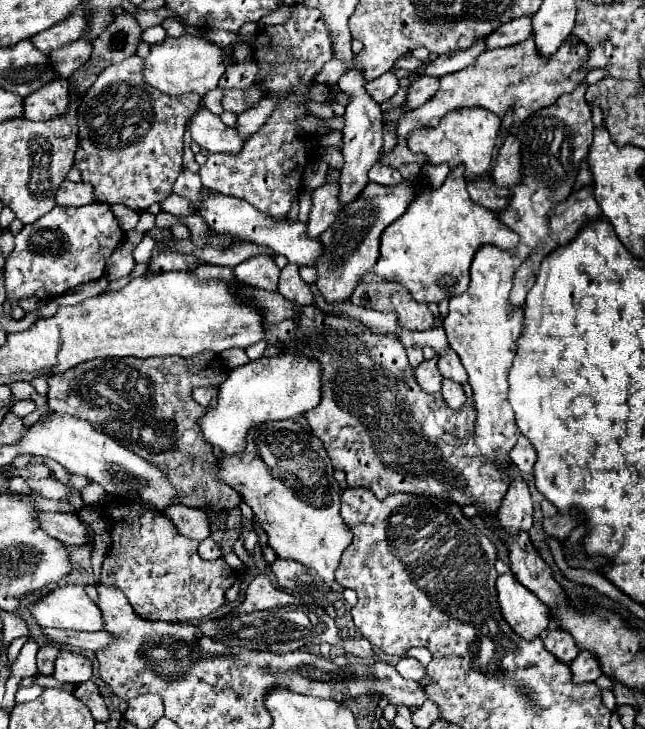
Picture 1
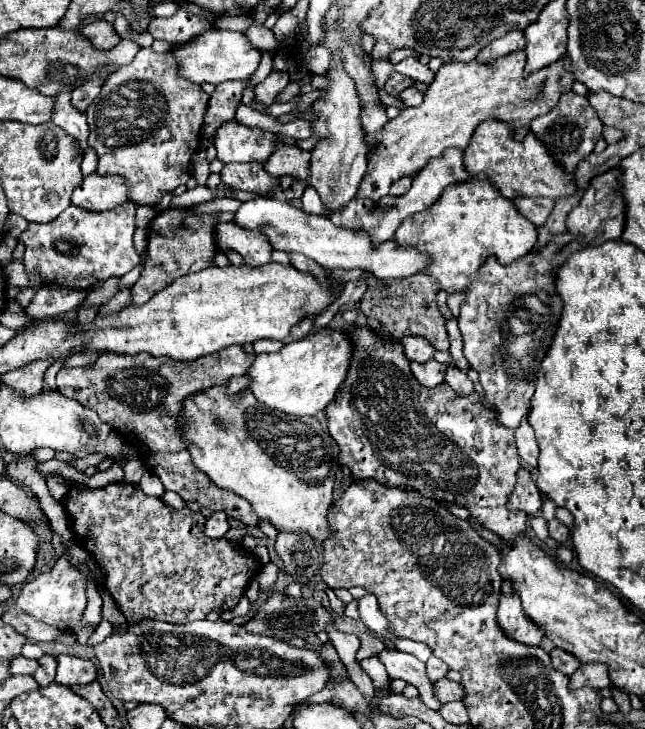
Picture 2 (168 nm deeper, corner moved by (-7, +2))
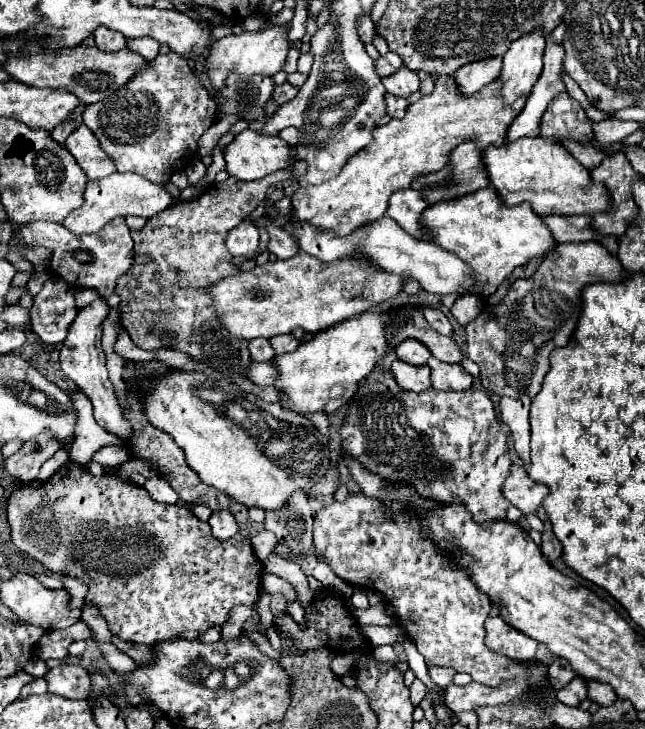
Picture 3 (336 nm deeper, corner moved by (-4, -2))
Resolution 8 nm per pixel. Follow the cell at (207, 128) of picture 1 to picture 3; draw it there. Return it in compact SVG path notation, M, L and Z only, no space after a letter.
M243 130L225 150L227 172L241 182L251 182L269 176L277 170L287 170L293 158L293 148L279 136Z

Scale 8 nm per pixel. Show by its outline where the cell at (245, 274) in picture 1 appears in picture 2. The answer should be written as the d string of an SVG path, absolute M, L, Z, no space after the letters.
M234 222L216 224L216 244L220 252L224 252L226 248L236 250L244 258L244 264L252 268L260 268L274 262L272 260L274 250L268 238L264 238L264 234L260 232L244 230Z

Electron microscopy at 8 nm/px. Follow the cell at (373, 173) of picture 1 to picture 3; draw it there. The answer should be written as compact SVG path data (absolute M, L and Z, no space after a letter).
M407 188L391 196L387 216L391 216L407 234L423 240L425 230L421 230L421 214L425 208L427 208L427 202L421 198L421 192Z

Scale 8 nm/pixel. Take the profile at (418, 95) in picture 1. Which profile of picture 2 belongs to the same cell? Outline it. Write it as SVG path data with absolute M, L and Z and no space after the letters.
M410 86L410 88L402 90L400 100L402 100L406 106L420 106L422 100L424 100L424 94L422 94L416 86Z

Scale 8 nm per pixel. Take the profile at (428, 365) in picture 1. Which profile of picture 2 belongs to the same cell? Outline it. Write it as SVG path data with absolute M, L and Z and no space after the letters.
M430 358L430 360L424 362L424 364L412 362L410 366L412 366L412 374L416 376L416 380L418 380L422 386L426 386L426 388L434 388L434 386L438 386L438 384L444 382L446 364L434 360L434 358Z

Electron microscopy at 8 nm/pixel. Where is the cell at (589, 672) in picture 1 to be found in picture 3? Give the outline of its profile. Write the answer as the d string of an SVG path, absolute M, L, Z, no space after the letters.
M579 676L557 692L557 700L565 706L579 706L579 702L583 702L585 698L587 698L587 686L585 680Z

